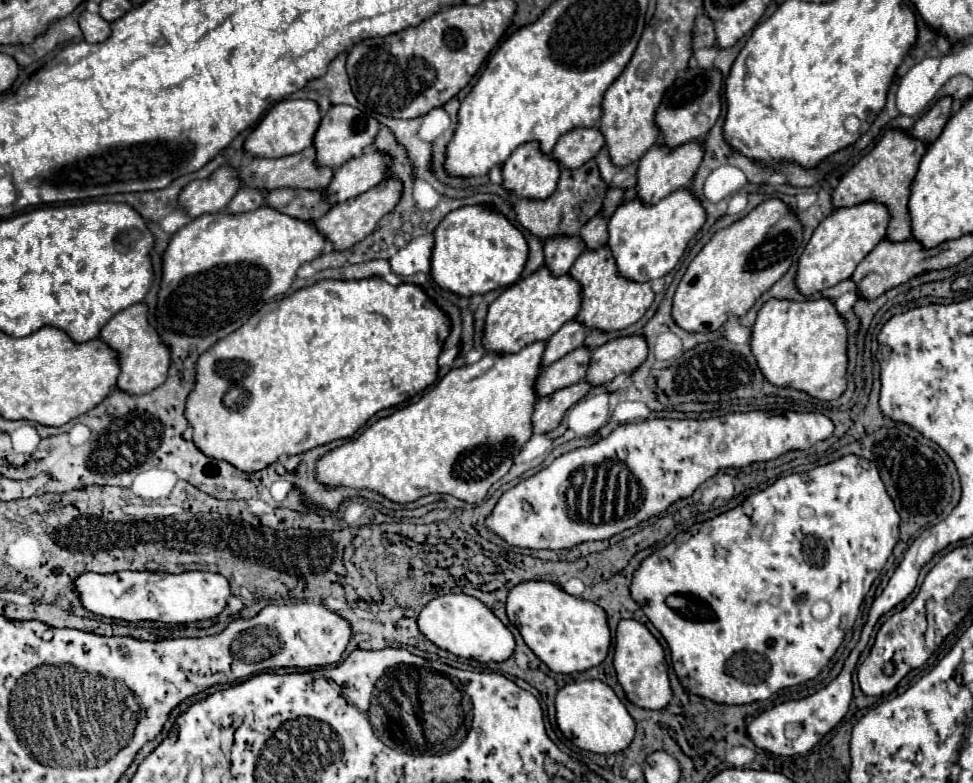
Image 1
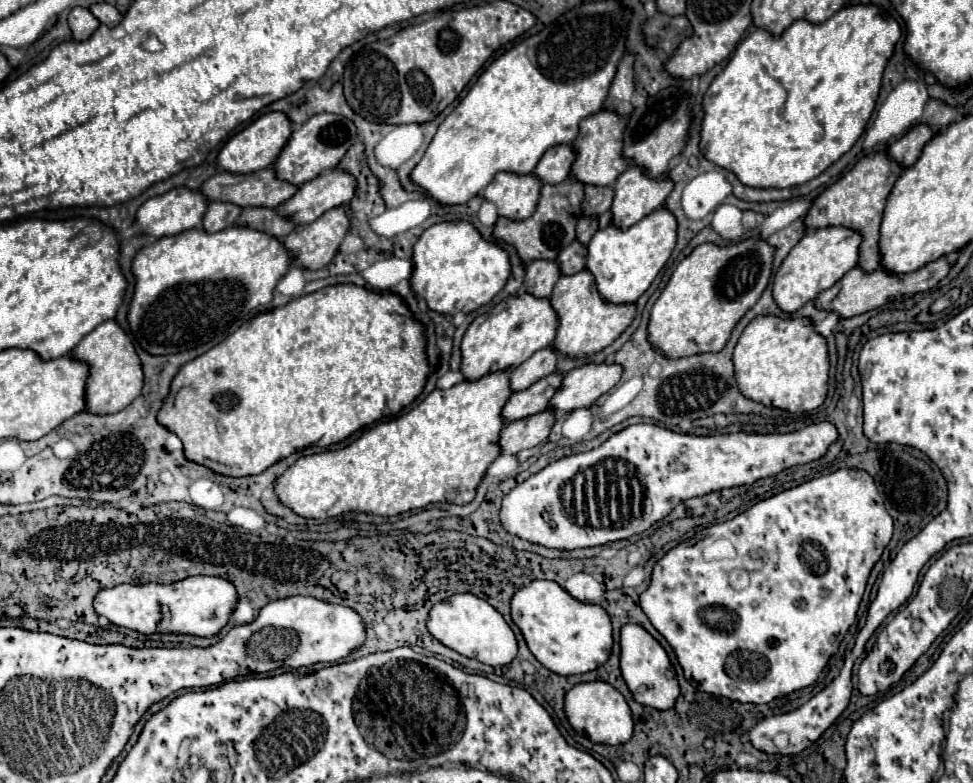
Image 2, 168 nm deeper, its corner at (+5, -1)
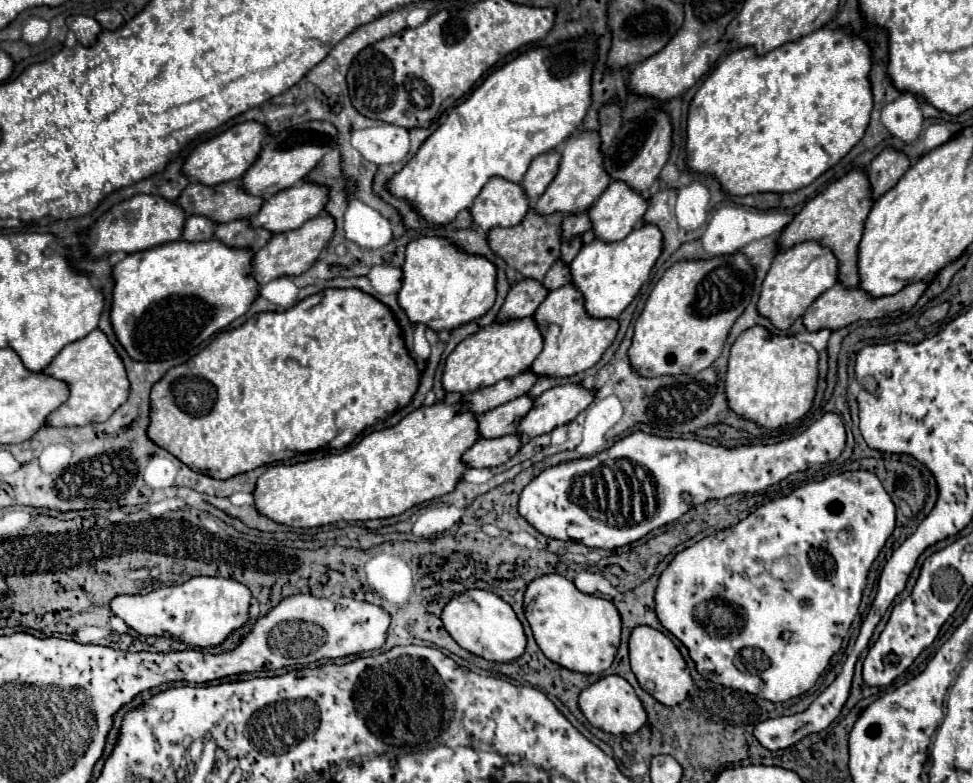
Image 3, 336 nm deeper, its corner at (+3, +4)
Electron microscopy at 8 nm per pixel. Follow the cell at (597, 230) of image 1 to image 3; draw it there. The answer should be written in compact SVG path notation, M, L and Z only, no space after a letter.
M556 262L554 266L552 266L552 270L548 270L548 274L544 276L544 280L542 280L542 286L546 288L546 290L556 290L556 288L560 288L560 286L566 286L570 282L570 272L568 272L568 266L564 264L564 262Z

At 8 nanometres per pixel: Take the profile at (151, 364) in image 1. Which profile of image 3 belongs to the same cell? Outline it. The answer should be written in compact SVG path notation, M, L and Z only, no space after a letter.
M98 328L92 330L86 338L64 346L60 354L44 368L44 374L66 382L70 390L68 400L46 418L46 426L72 428L72 426L104 422L128 398L130 384L126 378L124 364L116 354L116 350L112 348L112 344L106 340L104 332L100 332Z

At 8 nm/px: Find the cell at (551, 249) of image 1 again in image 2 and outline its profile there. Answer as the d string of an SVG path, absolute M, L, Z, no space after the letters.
M536 259L526 267L526 279L528 279L528 293L536 297L548 297L552 295L552 289L556 281L560 279L558 275L558 261L544 261Z

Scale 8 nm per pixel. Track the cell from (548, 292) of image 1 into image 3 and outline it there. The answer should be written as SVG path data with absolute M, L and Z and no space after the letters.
M534 318L512 320L506 324L490 324L480 332L460 342L446 358L442 372L442 388L448 394L470 394L484 386L492 386L504 378L514 378L526 372L542 350L542 334L534 324Z

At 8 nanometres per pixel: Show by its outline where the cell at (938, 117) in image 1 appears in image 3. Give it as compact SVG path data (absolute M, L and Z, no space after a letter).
M886 148L882 154L878 154L872 160L872 164L866 166L866 174L872 186L872 200L888 192L908 170L908 166L910 166L910 160L902 152Z

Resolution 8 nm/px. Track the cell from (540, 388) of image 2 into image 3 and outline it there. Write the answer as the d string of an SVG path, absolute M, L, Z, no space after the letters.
M520 396L512 402L506 402L488 414L482 414L478 418L478 434L480 438L500 438L506 434L514 434L520 418L528 414L532 408L532 398L530 396Z

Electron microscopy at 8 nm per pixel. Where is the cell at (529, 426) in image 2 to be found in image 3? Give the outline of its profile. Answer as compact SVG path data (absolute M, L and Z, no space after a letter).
M508 434L494 440L480 438L472 448L462 456L462 462L470 468L494 468L508 462L522 448L518 434Z

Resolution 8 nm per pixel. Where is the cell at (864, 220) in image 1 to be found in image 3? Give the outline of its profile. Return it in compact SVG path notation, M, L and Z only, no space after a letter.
M818 242L796 244L794 248L778 252L774 256L772 266L762 282L762 292L756 308L760 316L772 322L774 328L788 330L794 324L794 320L798 320L822 292L826 292L836 284L836 274L838 274L838 262L828 248L820 246Z

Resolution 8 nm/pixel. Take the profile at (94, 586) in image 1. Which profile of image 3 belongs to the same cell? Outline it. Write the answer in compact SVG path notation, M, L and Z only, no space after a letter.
M196 576L180 586L158 588L146 596L116 596L112 612L142 636L170 636L188 646L210 648L220 646L232 632L248 622L252 592L228 578Z

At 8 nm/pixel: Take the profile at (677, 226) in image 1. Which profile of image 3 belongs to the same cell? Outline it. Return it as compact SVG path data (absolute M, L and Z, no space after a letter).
M640 226L632 230L620 242L600 242L594 240L578 252L578 256L570 262L572 286L580 290L584 298L584 308L592 318L618 318L620 312L634 300L642 284L648 280L650 270L656 258L662 252L662 234L656 226Z

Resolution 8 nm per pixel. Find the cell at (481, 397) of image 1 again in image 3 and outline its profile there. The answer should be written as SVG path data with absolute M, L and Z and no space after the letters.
M462 402L434 406L422 406L402 418L396 426L372 432L364 436L352 448L342 452L326 454L308 462L294 466L270 466L254 486L254 508L262 516L290 526L290 528L318 528L334 522L356 522L356 520L374 520L388 518L406 512L408 508L434 500L452 492L468 466L460 456L480 438L478 418L472 412L460 412Z

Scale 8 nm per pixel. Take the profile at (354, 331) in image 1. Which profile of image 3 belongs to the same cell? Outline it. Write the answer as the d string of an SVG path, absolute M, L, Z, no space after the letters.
M330 288L320 294L304 298L302 302L298 302L296 306L292 306L286 312L262 312L254 320L250 320L234 330L218 334L204 350L200 350L188 362L184 362L176 368L170 368L164 374L164 378L152 386L150 424L148 424L146 434L154 444L158 444L160 448L174 454L178 460L182 460L194 472L206 474L216 480L228 480L236 474L254 470L258 466L288 460L288 458L292 458L292 454L312 452L318 448L325 448L328 452L336 452L349 447L354 442L354 438L358 434L362 434L362 430L374 426L378 420L392 416L398 408L404 408L412 400L412 396L416 394L418 382L420 382L420 374L416 370L414 360L410 358L410 352L404 346L400 328L398 328L390 308L362 290Z

